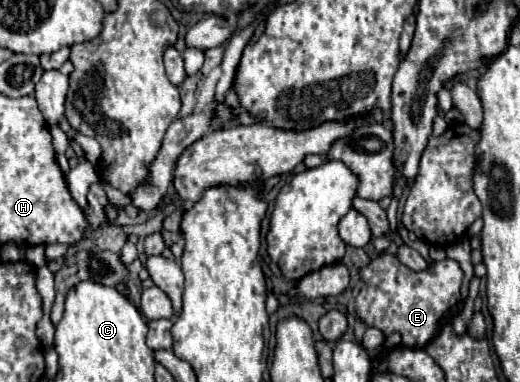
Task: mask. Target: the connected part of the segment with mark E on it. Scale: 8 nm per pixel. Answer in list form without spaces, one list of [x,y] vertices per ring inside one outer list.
[[[382,252],[368,266],[358,270],[364,282],[354,300],[356,316],[370,328],[378,328],[384,336],[400,332],[402,344],[410,348],[424,348],[440,330],[450,310],[460,302],[460,288],[464,272],[456,260],[442,260],[428,270],[414,272],[398,262],[394,254]]]

